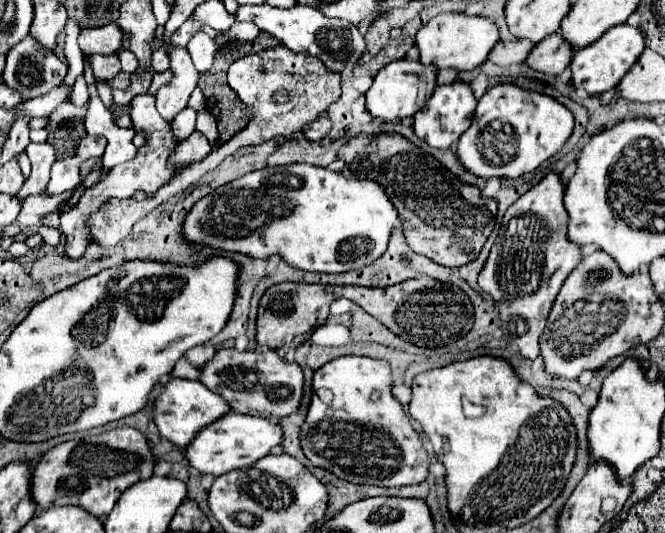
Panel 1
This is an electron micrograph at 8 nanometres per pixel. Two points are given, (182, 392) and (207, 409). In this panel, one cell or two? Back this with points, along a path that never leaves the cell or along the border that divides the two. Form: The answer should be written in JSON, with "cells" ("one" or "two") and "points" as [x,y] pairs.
{"cells":"one","points":[[194,401]]}

